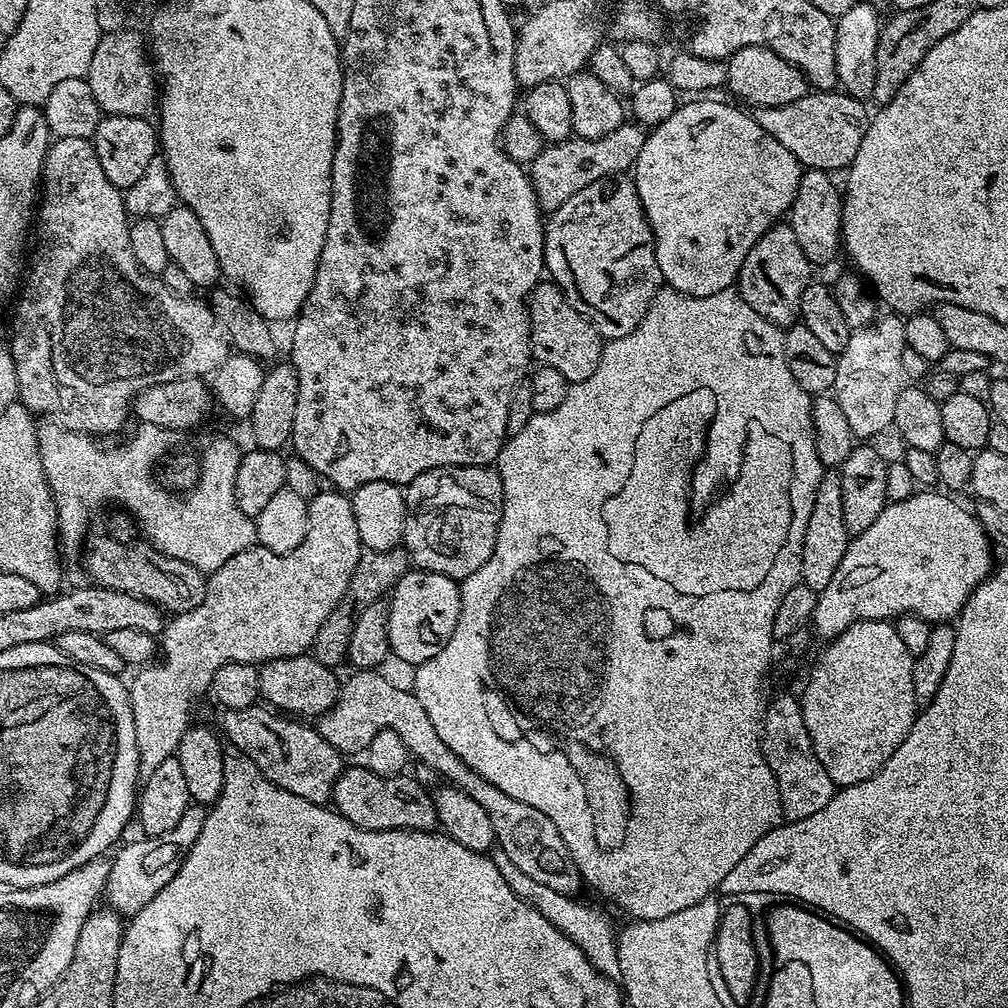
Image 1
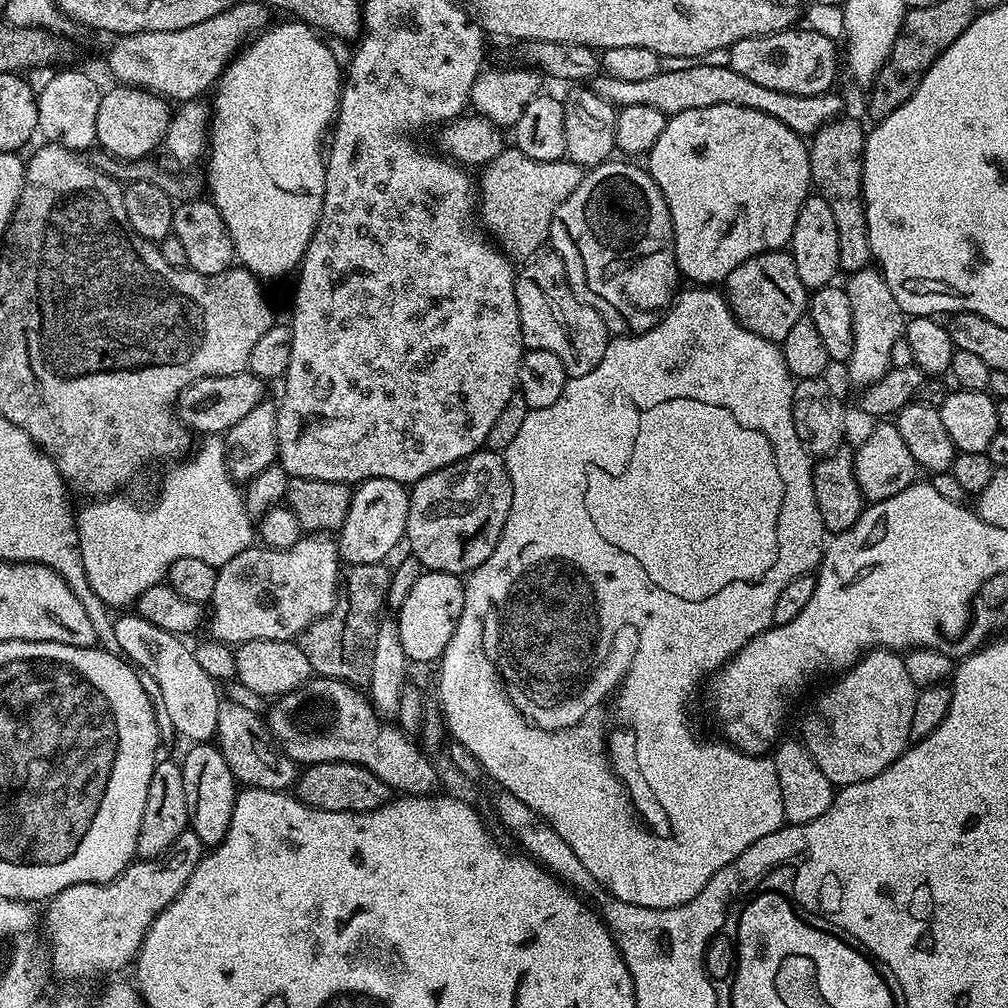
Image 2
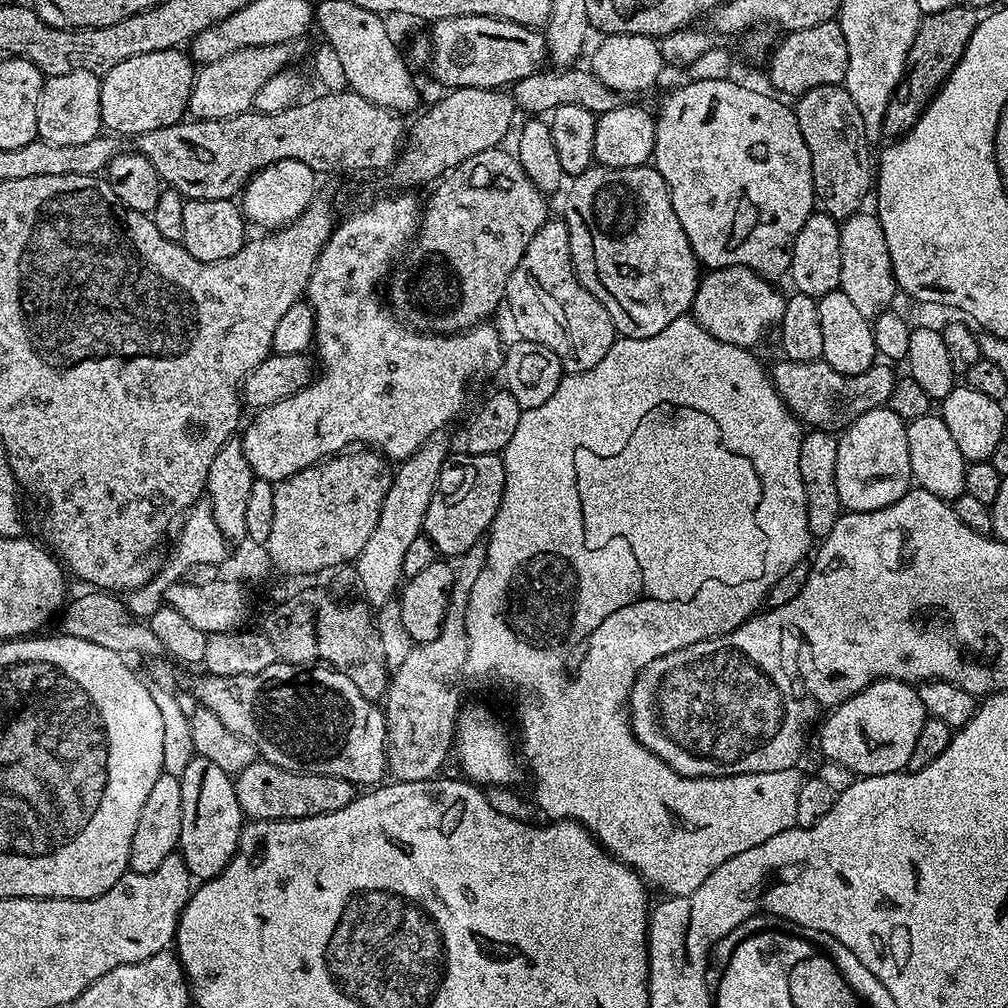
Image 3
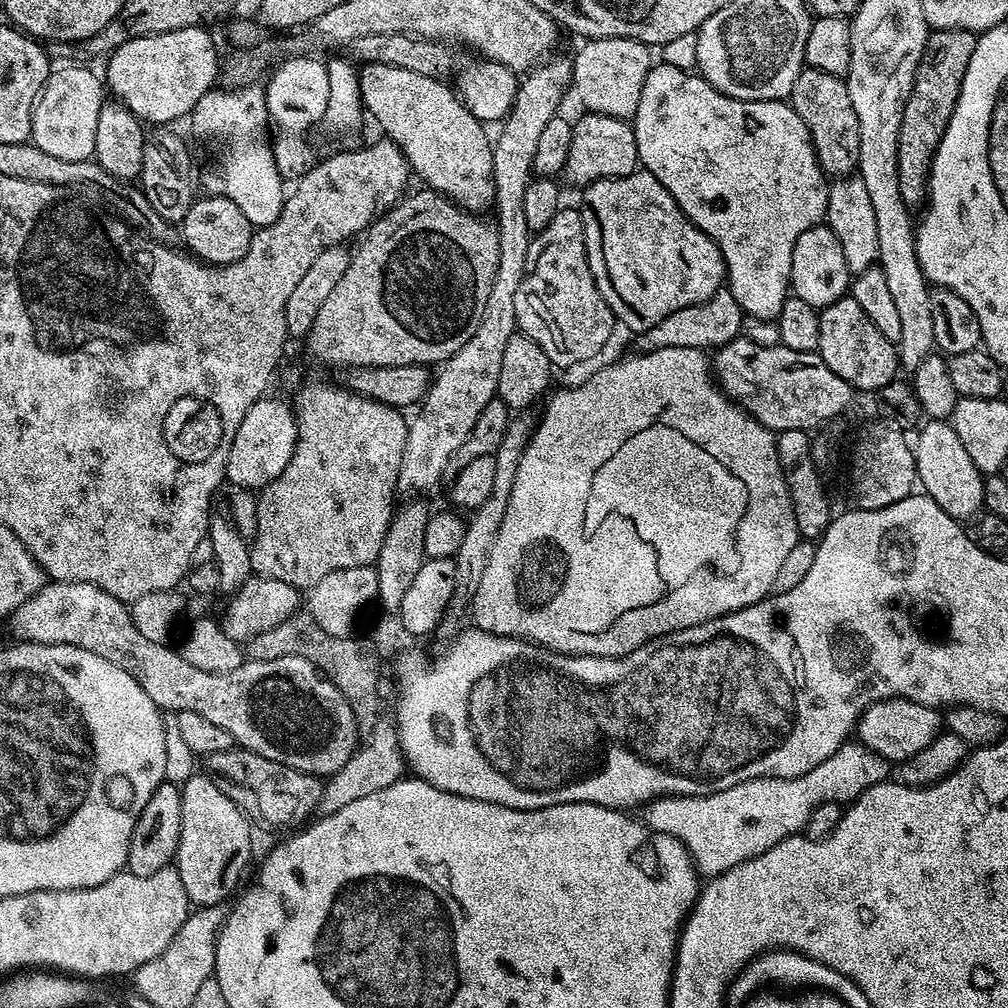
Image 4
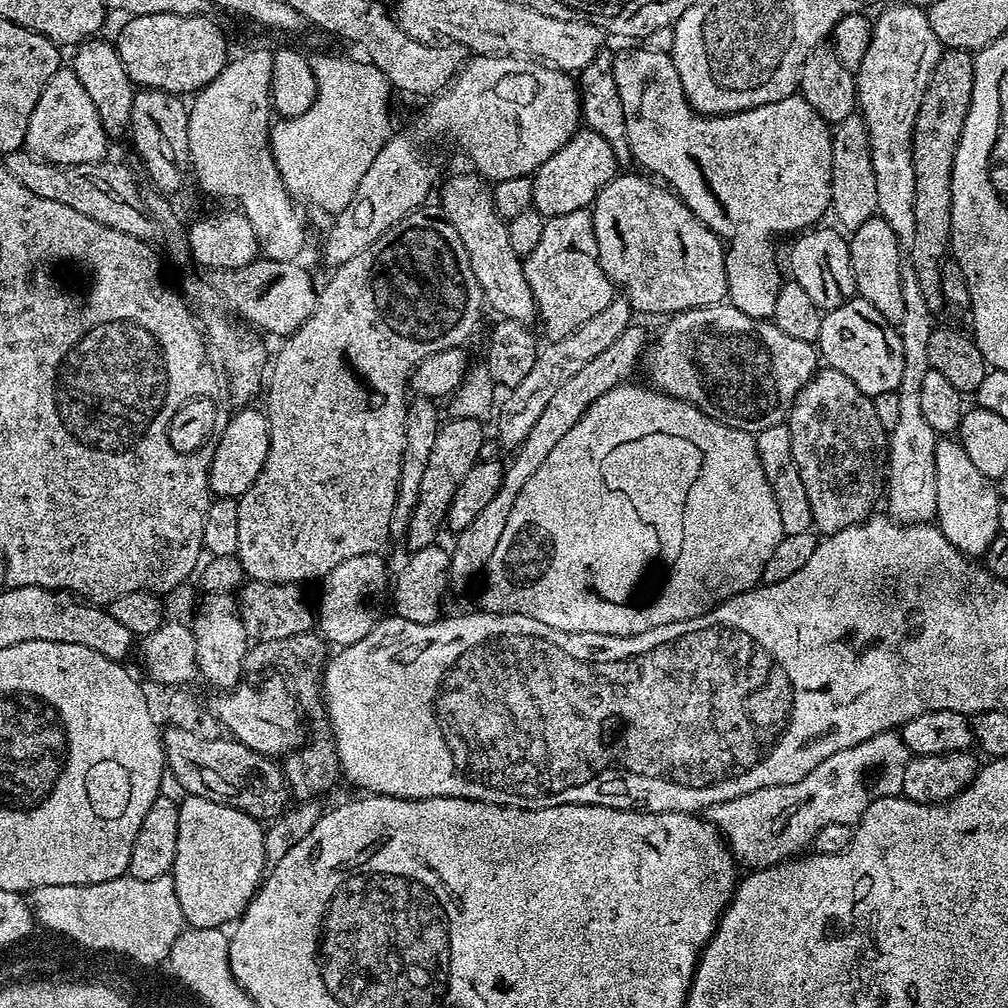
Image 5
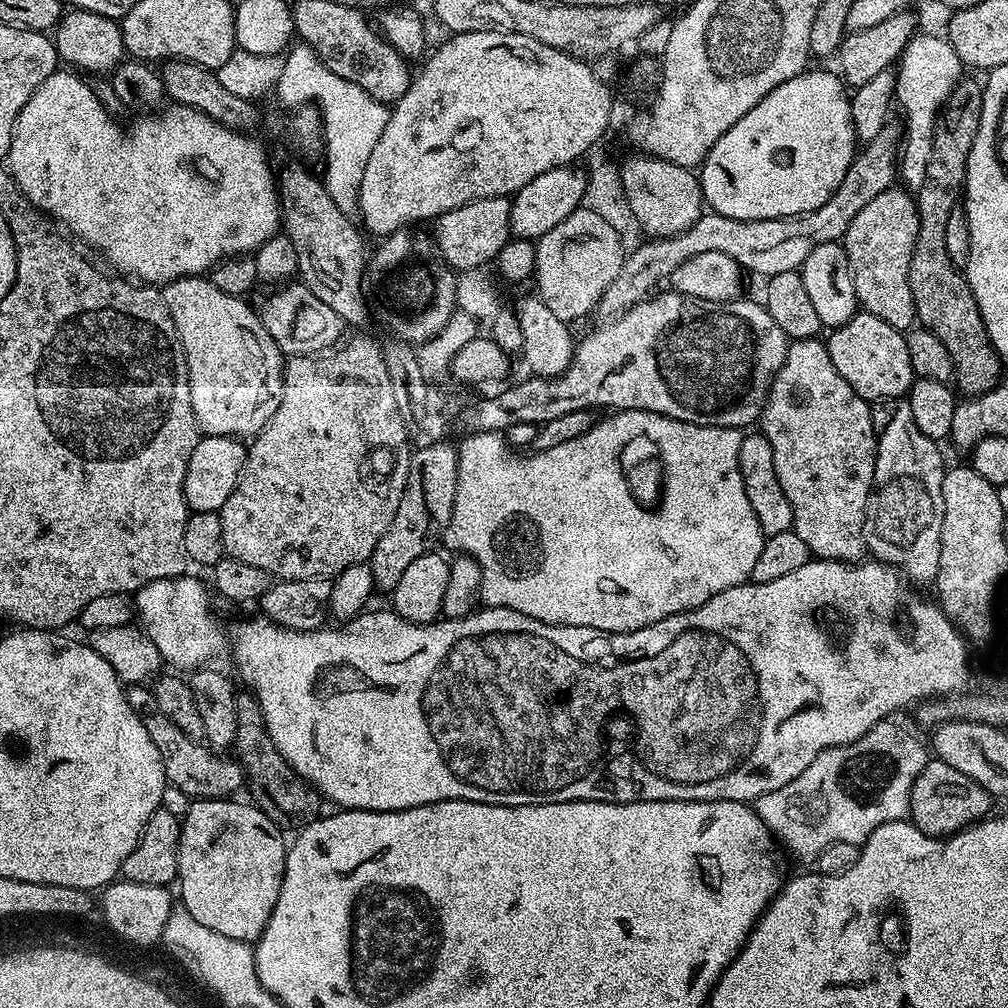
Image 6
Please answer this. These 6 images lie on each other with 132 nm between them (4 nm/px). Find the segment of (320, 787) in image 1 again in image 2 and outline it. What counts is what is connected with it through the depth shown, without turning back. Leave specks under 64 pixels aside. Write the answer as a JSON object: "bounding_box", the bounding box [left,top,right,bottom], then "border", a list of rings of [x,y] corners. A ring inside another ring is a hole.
{"bounding_box":[214,699,298,792],"border":[[[221,699],[218,706],[218,726],[214,737],[226,766],[241,785],[250,788],[265,788],[271,792],[291,789],[298,779],[298,765],[280,749],[280,745],[270,743],[268,725],[252,708],[239,704],[236,700]]]}

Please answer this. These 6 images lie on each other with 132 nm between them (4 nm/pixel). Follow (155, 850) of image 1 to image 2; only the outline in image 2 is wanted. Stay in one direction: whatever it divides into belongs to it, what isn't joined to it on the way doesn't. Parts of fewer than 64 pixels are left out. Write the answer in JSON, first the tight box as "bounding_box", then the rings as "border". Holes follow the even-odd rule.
{"bounding_box":[42,830,206,980],"border":[[[188,830],[185,831],[182,837],[182,843],[179,846],[173,847],[167,854],[154,860],[137,859],[135,862],[129,864],[123,874],[116,876],[110,882],[106,882],[105,884],[75,884],[66,890],[62,890],[56,896],[51,897],[46,904],[46,907],[48,907],[48,913],[45,911],[42,916],[43,927],[48,927],[48,936],[46,932],[46,940],[50,945],[51,971],[55,973],[55,975],[57,972],[57,974],[64,980],[84,980],[87,976],[98,975],[99,972],[120,972],[127,966],[127,964],[129,967],[129,965],[135,961],[137,954],[140,953],[140,947],[146,938],[146,934],[150,930],[150,926],[154,922],[154,918],[158,918],[158,914],[162,914],[162,910],[166,906],[170,906],[170,902],[174,902],[174,898],[178,898],[178,894],[182,889],[184,889],[186,882],[190,882],[190,878],[194,874],[194,870],[199,866],[200,859],[202,859],[204,855],[206,855],[205,844],[198,838],[198,834],[194,834],[192,831]]]}

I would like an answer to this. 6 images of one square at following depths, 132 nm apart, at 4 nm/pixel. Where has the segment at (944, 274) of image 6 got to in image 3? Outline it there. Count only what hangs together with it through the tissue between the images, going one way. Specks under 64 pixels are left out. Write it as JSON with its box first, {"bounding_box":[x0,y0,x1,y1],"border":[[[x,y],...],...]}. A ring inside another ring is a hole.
{"bounding_box":[882,6,981,137],"border":[[[966,6],[930,12],[921,19],[918,34],[914,34],[914,46],[910,46],[904,76],[898,82],[890,104],[886,106],[886,118],[882,129],[885,137],[902,137],[915,126],[932,97],[939,92],[940,87],[947,82],[948,75],[958,66],[981,19],[981,9]]]}

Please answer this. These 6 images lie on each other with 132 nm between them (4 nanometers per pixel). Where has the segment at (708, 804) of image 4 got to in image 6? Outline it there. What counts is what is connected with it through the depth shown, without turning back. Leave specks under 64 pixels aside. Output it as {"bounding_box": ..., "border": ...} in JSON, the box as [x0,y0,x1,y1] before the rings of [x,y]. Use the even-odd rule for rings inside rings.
{"bounding_box":[755,719,930,862],"border":[[[891,719],[882,720],[857,740],[828,748],[828,760],[820,760],[820,768],[812,768],[812,784],[796,784],[791,780],[786,782],[786,786],[770,790],[770,794],[762,794],[755,800],[758,818],[762,818],[785,853],[788,851],[800,860],[812,862],[834,842],[850,842],[859,846],[878,826],[908,816],[914,778],[918,778],[928,765],[930,752],[925,741],[923,744],[914,733],[892,723]]]}

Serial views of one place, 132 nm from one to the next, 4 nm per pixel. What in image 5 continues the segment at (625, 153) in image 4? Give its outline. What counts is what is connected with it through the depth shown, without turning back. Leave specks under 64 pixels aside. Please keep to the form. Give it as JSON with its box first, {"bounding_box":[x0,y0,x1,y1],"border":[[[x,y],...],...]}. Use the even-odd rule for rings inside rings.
{"bounding_box":[532,130,618,218],"border":[[[587,130],[577,131],[575,136],[558,150],[558,154],[550,154],[546,162],[532,176],[532,207],[541,212],[545,218],[558,214],[570,214],[573,210],[582,210],[596,203],[596,196],[618,174],[618,161],[610,142],[602,138],[602,134]]]}

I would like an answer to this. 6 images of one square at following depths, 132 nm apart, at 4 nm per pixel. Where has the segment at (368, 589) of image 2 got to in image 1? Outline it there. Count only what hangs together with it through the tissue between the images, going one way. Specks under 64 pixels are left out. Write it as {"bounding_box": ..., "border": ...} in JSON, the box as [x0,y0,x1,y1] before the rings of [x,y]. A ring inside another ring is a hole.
{"bounding_box":[314,546,409,669],"border":[[[403,546],[388,550],[361,551],[360,561],[350,578],[350,586],[346,590],[346,594],[342,594],[338,606],[318,630],[314,645],[316,660],[324,663],[330,669],[335,669],[336,664],[343,665],[348,659],[348,643],[350,634],[354,630],[354,622],[358,622],[358,614],[362,614],[362,610],[366,610],[366,606],[370,606],[385,594],[391,593],[392,589],[396,587],[396,583],[409,570],[408,549]]]}

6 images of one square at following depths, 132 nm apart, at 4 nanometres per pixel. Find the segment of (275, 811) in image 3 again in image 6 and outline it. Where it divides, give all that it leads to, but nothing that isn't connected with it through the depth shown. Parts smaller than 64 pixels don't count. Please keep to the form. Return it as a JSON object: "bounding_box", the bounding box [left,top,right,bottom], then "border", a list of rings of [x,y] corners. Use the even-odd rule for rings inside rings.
{"bounding_box":[127,684,246,798],"border":[[[133,684],[127,689],[128,701],[133,710],[140,715],[142,726],[146,726],[146,734],[150,734],[150,742],[160,755],[160,761],[164,767],[164,778],[169,785],[172,784],[180,792],[185,792],[188,798],[232,798],[237,795],[239,788],[246,784],[244,768],[239,759],[232,760],[228,754],[217,755],[207,743],[190,738],[162,714],[156,701],[155,691],[151,687],[142,684]]]}

